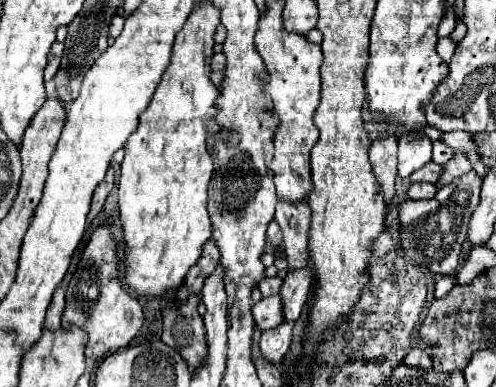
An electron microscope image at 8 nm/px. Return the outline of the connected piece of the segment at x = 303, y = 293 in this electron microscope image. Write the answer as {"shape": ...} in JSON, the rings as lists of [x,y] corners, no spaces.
{"shape":[[[301,267],[301,269],[287,271],[285,283],[279,291],[279,295],[283,297],[285,321],[297,321],[299,319],[299,315],[303,311],[303,305],[307,303],[307,297],[309,297],[311,277],[313,277],[311,267]]]}

